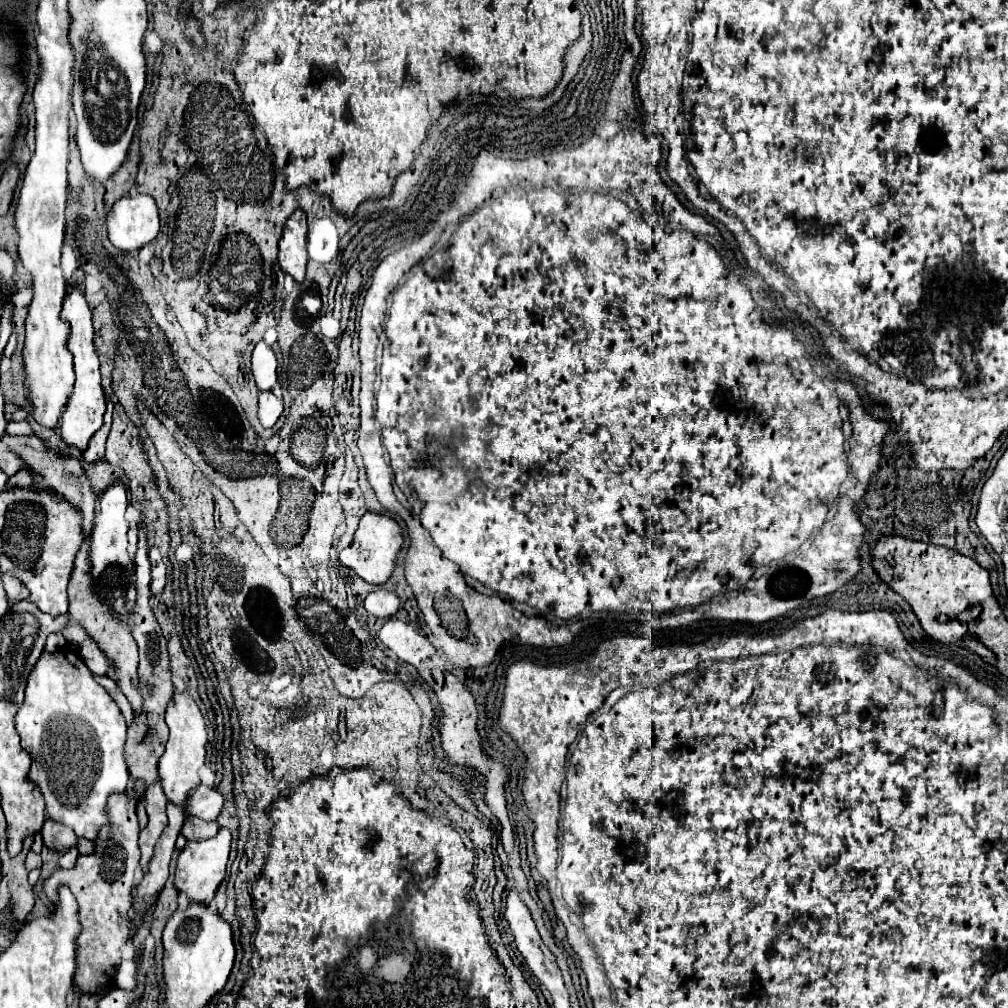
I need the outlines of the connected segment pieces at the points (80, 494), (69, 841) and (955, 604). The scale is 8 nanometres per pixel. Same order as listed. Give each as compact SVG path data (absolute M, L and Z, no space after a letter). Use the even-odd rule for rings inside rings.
M4 435L2 441L12 447L14 451L20 451L22 455L26 455L28 459L28 467L42 475L46 485L52 487L58 495L64 495L66 499L72 499L80 509L82 509L82 515L84 515L84 533L86 533L86 539L88 539L88 531L92 531L92 519L94 519L94 505L96 505L96 499L98 495L94 493L92 485L90 485L90 477L86 475L86 471L82 469L80 461L76 457L70 457L70 455L60 455L56 451L52 451L46 441L38 439L36 435L30 435L30 437L16 437L16 435Z
M52 819L44 821L42 839L44 839L44 845L52 851L66 851L78 845L78 837L74 835L74 831L68 831L68 827L60 827L60 823Z
M882 537L872 549L874 569L878 575L900 593L920 619L924 631L940 643L964 645L964 633L968 631L956 617L970 609L974 603L996 605L988 571L980 567L974 559L960 555L954 549L912 541L904 537Z

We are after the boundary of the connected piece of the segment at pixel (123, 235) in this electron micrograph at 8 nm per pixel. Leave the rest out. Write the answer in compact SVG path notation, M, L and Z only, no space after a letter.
M124 195L112 205L106 223L110 243L116 249L136 251L160 231L158 205L150 195Z

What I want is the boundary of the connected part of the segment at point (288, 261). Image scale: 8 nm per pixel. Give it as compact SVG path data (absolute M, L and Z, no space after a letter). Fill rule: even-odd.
M296 211L284 225L284 233L280 239L280 253L278 253L278 263L284 273L290 273L298 283L306 279L306 263L308 263L308 253L306 253L306 235L308 235L308 223L306 223L306 213Z

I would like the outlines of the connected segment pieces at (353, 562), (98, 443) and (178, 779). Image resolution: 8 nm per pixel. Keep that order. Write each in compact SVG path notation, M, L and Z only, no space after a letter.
M368 511L360 519L360 525L358 525L358 531L354 535L352 545L340 551L340 561L346 567L350 567L352 571L356 571L366 583L370 583L370 585L384 585L390 579L390 575L392 575L394 567L396 567L396 559L400 555L402 543L404 543L402 529L392 517Z
M106 393L106 413L104 413L104 425L92 435L90 443L88 443L88 449L82 453L82 457L86 461L98 461L104 457L104 443L106 443L106 437L108 437L108 431L110 431L110 423L112 423L112 409L114 409L114 403L110 401L110 395Z
M176 689L172 695L172 701L168 703L166 709L166 725L170 729L170 739L166 743L164 755L158 761L158 773L162 779L162 789L166 797L182 805L188 799L188 791L200 785L200 767L204 767L206 761L206 743L208 743L208 731L206 731L206 721L196 705L194 697L186 689Z

